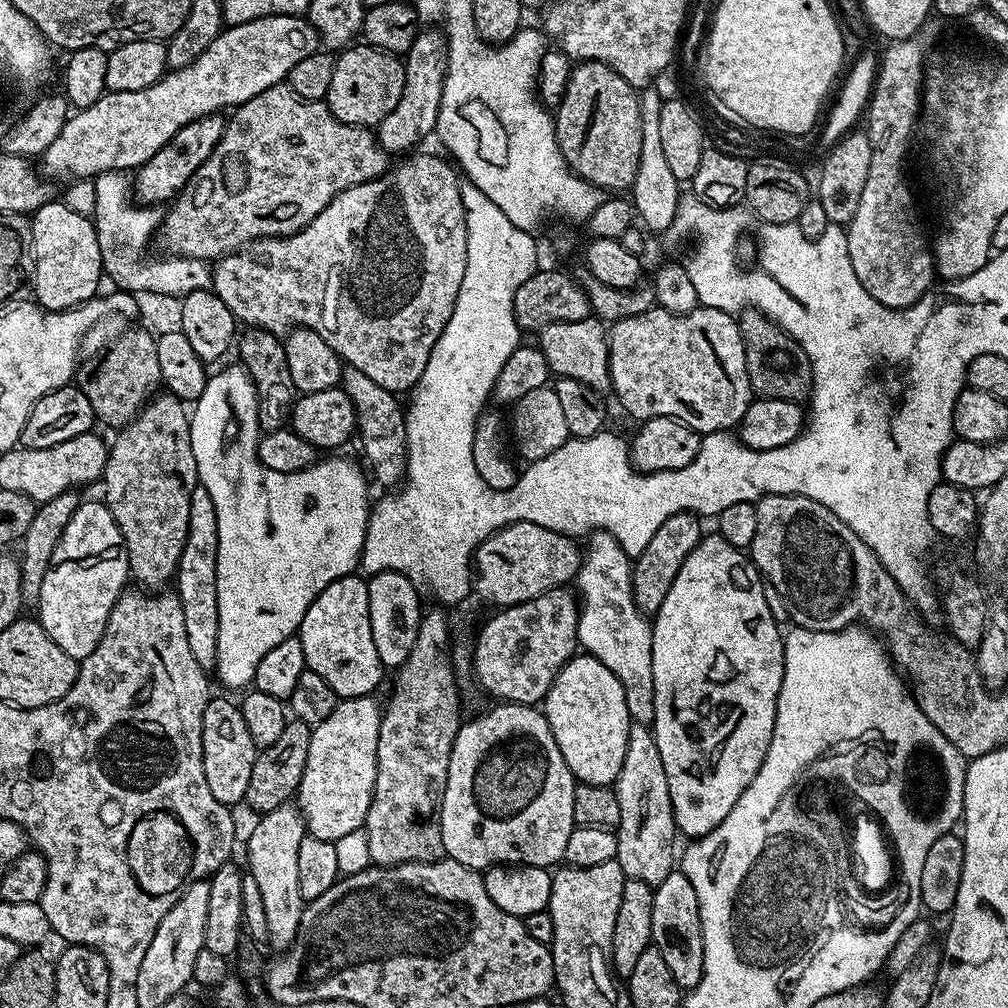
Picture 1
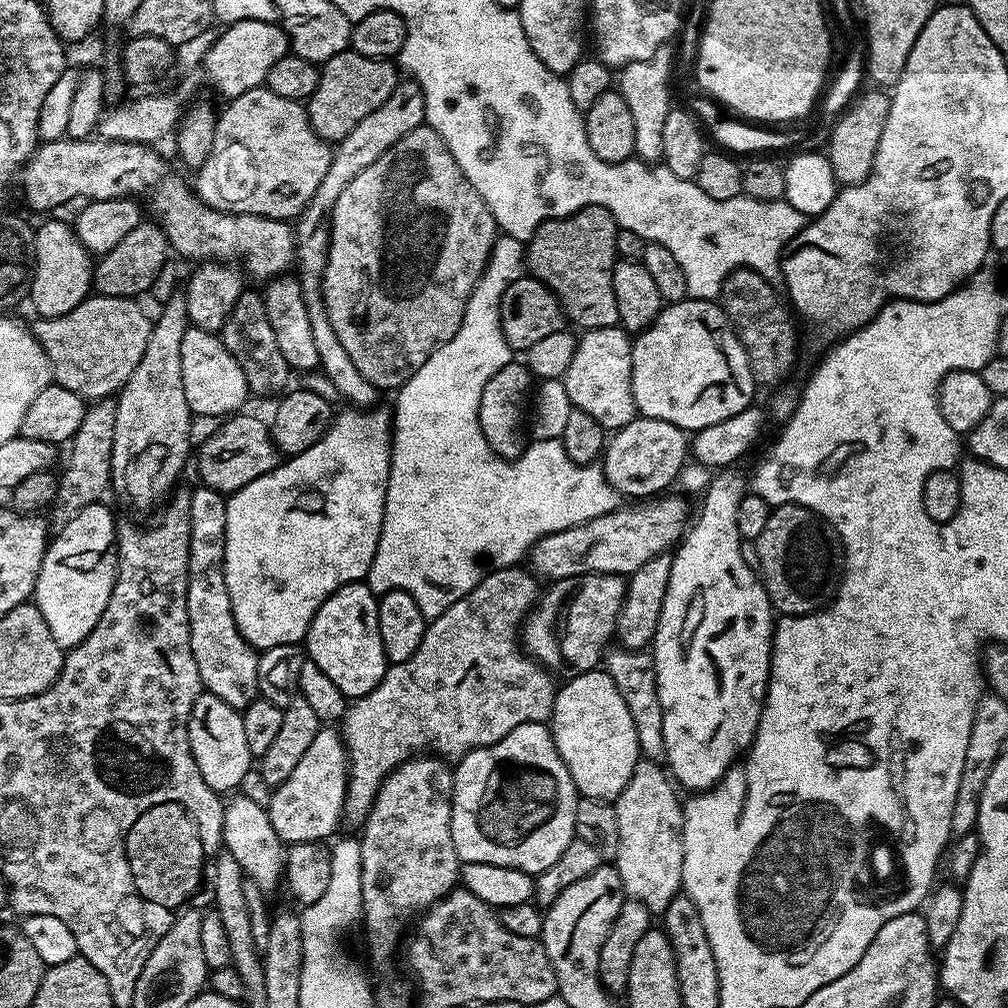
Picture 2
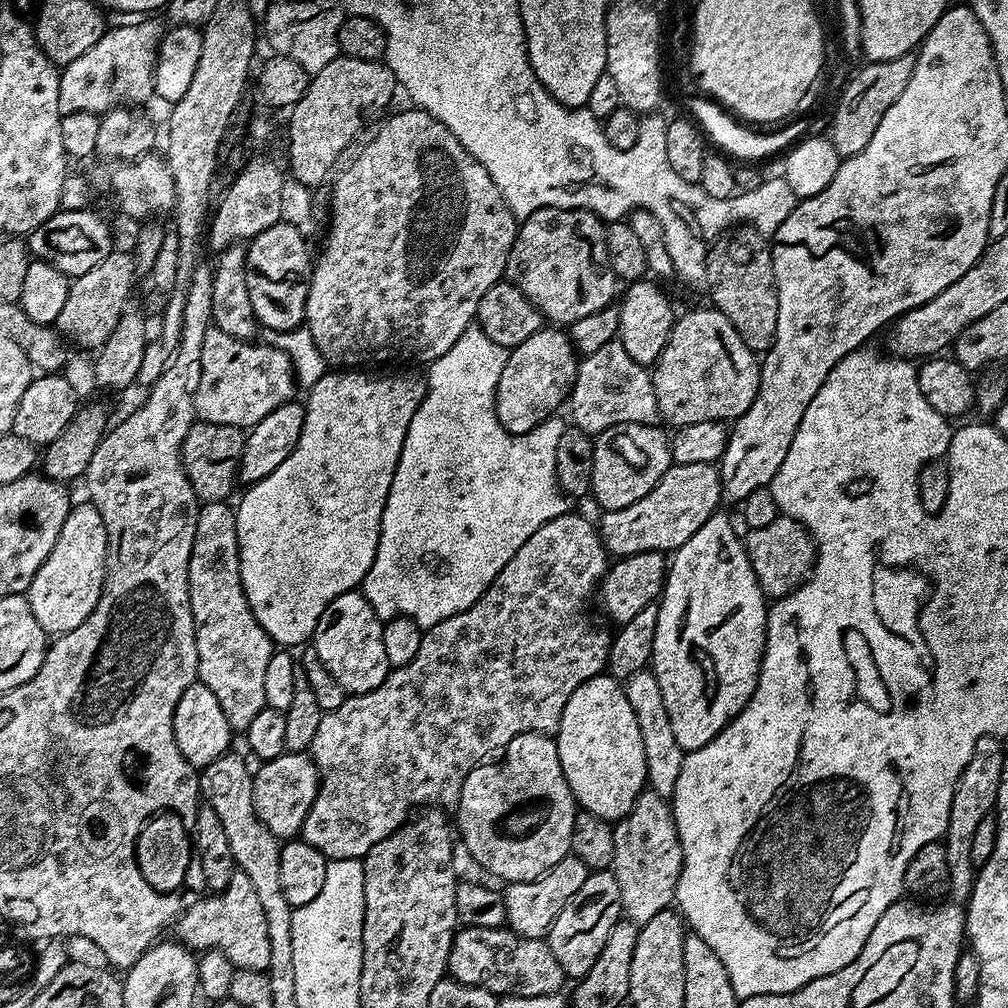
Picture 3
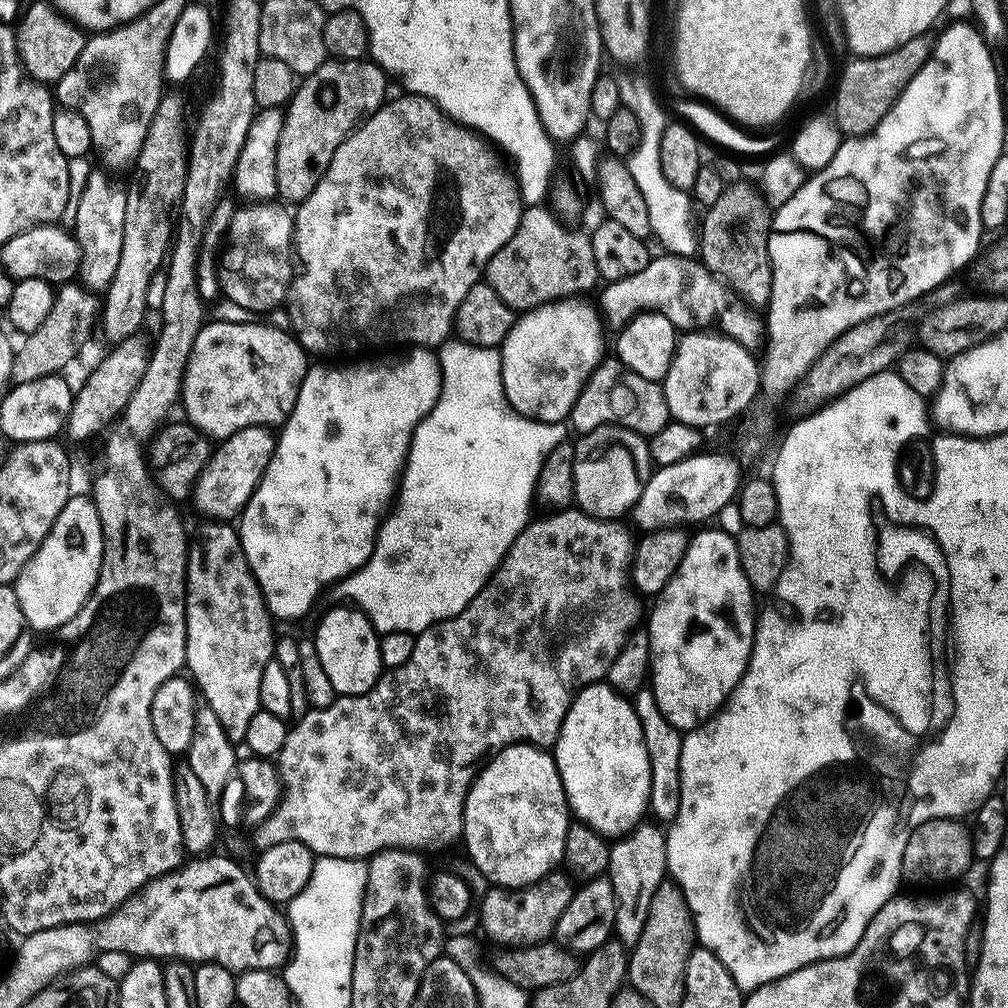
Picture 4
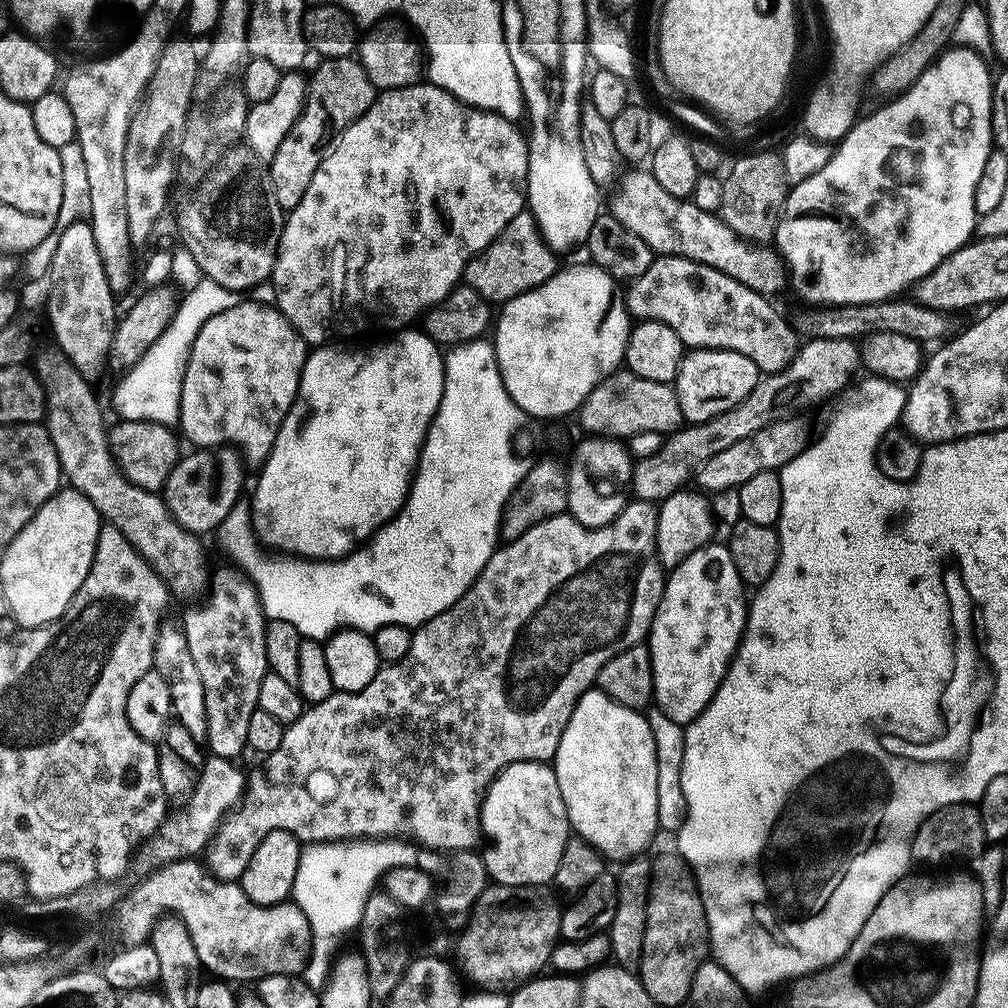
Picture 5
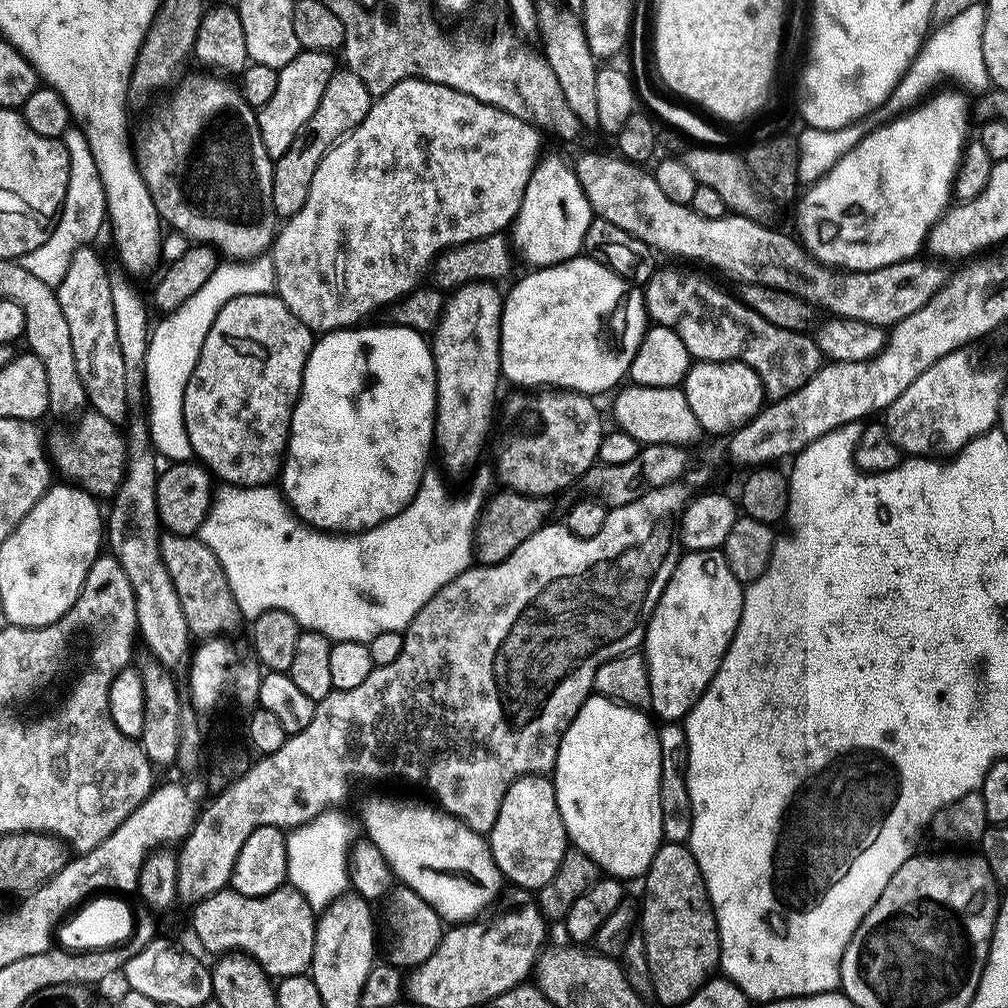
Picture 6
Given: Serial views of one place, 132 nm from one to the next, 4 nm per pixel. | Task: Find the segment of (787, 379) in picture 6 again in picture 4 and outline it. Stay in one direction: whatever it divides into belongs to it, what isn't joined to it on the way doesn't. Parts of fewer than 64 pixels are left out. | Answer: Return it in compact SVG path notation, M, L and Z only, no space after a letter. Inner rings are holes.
M663 255L657 260L656 257L649 259L646 270L638 270L638 274L630 274L630 278L611 281L605 287L608 289L604 292L602 312L609 325L623 326L639 312L657 312L670 318L678 330L712 330L717 324L723 335L743 348L756 350L760 343L765 343L765 321L740 292L705 268L699 259Z

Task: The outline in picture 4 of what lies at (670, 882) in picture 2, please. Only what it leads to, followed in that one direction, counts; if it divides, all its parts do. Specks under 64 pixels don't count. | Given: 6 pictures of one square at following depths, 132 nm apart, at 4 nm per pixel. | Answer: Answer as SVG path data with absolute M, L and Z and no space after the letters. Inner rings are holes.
M641 822L626 836L619 837L608 849L608 880L614 886L616 899L615 939L628 950L631 950L642 938L642 926L646 926L646 918L650 914L650 902L654 898L654 890L666 878L668 872L668 855L664 852L666 832L655 823Z

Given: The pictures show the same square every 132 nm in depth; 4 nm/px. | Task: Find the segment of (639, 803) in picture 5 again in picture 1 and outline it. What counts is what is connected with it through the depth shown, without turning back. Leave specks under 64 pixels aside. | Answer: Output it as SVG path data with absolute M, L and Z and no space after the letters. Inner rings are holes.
M577 654L564 663L554 678L548 695L542 701L554 742L562 750L566 766L581 784L615 785L626 758L626 742L630 738L630 710L626 710L626 694L622 682L587 654Z

